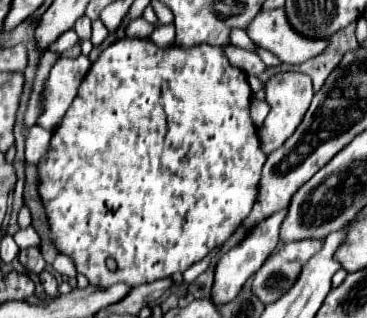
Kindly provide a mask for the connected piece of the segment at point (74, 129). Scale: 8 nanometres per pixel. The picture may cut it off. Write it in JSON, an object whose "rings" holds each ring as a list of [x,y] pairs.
{"rings":[[[120,38],[114,40],[98,56],[98,60],[92,64],[90,72],[82,80],[68,114],[52,134],[44,160],[38,164],[38,192],[46,208],[50,240],[60,254],[66,254],[74,260],[76,272],[84,274],[90,286],[108,288],[118,282],[124,282],[128,286],[140,286],[172,276],[176,272],[186,272],[194,262],[202,260],[212,248],[224,244],[234,234],[234,230],[242,224],[242,220],[256,204],[260,174],[266,162],[266,156],[260,150],[258,130],[250,118],[250,94],[252,92],[244,70],[232,66],[218,46],[200,44],[192,48],[158,48],[152,40]]]}

